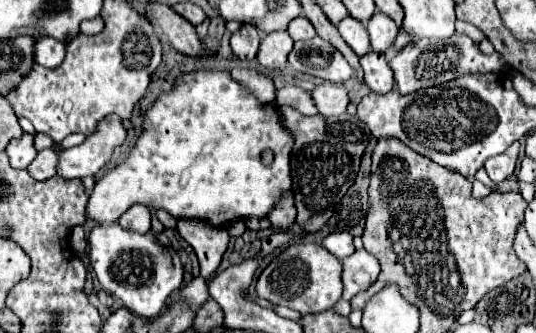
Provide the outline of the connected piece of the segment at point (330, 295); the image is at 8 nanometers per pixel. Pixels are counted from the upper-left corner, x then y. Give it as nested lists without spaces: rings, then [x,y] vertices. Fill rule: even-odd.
[[[299,243],[289,245],[283,249],[259,275],[255,291],[261,299],[271,301],[273,305],[285,305],[289,309],[299,311],[301,315],[307,313],[321,313],[331,309],[339,299],[343,291],[341,281],[341,261],[323,249],[323,245],[317,243]]]

